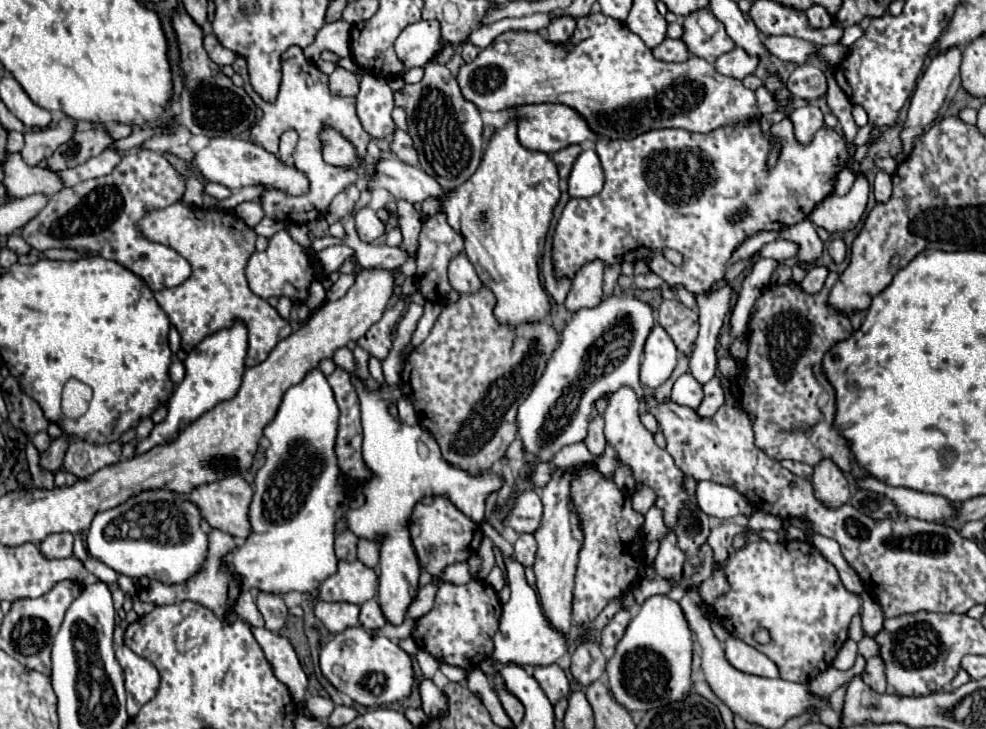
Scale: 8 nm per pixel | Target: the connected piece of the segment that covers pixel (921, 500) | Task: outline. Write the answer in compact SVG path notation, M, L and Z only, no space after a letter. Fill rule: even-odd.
M875 478L857 480L857 482L859 482L861 490L883 492L883 496L895 500L899 512L905 514L905 516L911 516L911 518L941 522L941 520L947 520L947 518L951 518L955 514L953 502L949 502L943 496L925 494L925 492L909 490L909 488L893 488L893 486L887 486L885 482L875 480Z

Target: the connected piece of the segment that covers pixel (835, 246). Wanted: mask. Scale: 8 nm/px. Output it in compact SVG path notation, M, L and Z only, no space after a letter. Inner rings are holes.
M835 240L831 242L831 260L835 264L841 264L845 260L845 252L847 252L847 246L843 240Z

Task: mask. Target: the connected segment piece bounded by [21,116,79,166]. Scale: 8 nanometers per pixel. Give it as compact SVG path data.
M63 116L59 120L53 120L43 130L25 132L25 148L21 150L23 160L27 160L27 164L35 166L37 162L49 158L61 144L65 144L73 138L73 134L77 132L77 126L79 126L79 122Z

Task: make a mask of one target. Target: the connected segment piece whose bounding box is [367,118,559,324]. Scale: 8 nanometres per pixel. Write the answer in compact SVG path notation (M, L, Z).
M511 118L503 128L495 130L485 154L481 158L475 174L461 186L453 190L445 190L427 176L421 168L403 164L401 160L379 160L375 178L367 176L367 186L371 190L385 188L393 194L393 198L403 198L407 202L425 202L427 198L437 198L441 210L447 214L447 222L451 228L459 230L465 238L465 254L475 266L481 282L489 286L497 296L495 318L503 324L519 324L519 322L535 322L543 320L549 314L549 300L539 284L539 256L545 244L545 236L549 230L549 222L553 218L553 208L559 200L559 174L555 162L545 152L535 152L525 148L517 138L517 118Z

